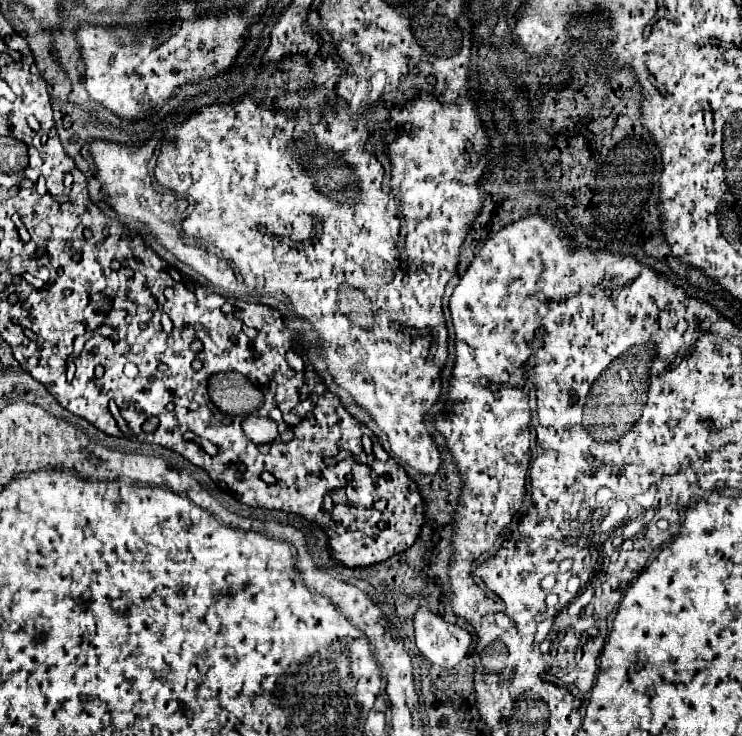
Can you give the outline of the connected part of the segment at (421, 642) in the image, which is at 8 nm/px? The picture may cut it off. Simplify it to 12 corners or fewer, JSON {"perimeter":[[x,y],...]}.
{"perimeter":[[420,608],[414,616],[420,654],[454,668],[472,642],[464,628]]}

